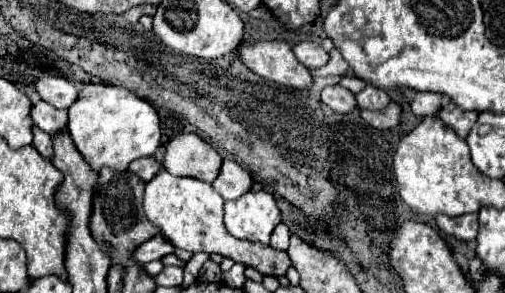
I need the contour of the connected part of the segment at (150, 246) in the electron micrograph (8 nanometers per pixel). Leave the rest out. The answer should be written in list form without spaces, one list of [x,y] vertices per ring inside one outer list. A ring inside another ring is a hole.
[[[156,234],[152,240],[144,242],[136,252],[134,252],[134,260],[138,264],[146,264],[146,262],[152,262],[152,260],[162,260],[164,256],[172,254],[174,252],[174,246],[168,244],[168,238],[164,238],[164,234]]]

